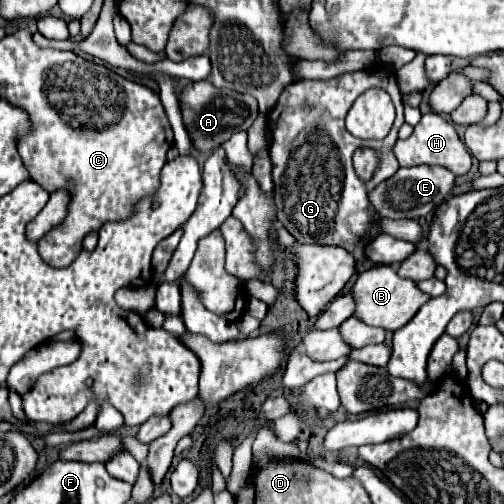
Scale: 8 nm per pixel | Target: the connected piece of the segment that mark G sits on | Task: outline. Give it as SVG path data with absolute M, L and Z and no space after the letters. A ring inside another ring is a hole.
M388 67L376 69L376 73L344 73L334 79L304 79L288 85L276 103L276 109L268 115L268 129L270 129L270 159L272 159L272 179L274 179L274 201L278 209L278 221L288 229L288 233L298 243L312 243L312 245L328 245L328 247L344 247L346 243L356 245L364 239L370 229L380 221L378 211L372 207L368 193L376 189L382 181L392 177L398 171L398 161L392 155L392 145L398 139L398 129L404 123L404 107L402 107L402 93L396 89L396 75ZM378 87L384 89L396 107L396 121L392 131L382 141L364 141L350 135L344 127L346 111L352 107L354 99L364 91ZM358 147L372 147L382 151L382 161L374 177L364 183L356 177L352 167L352 153Z

